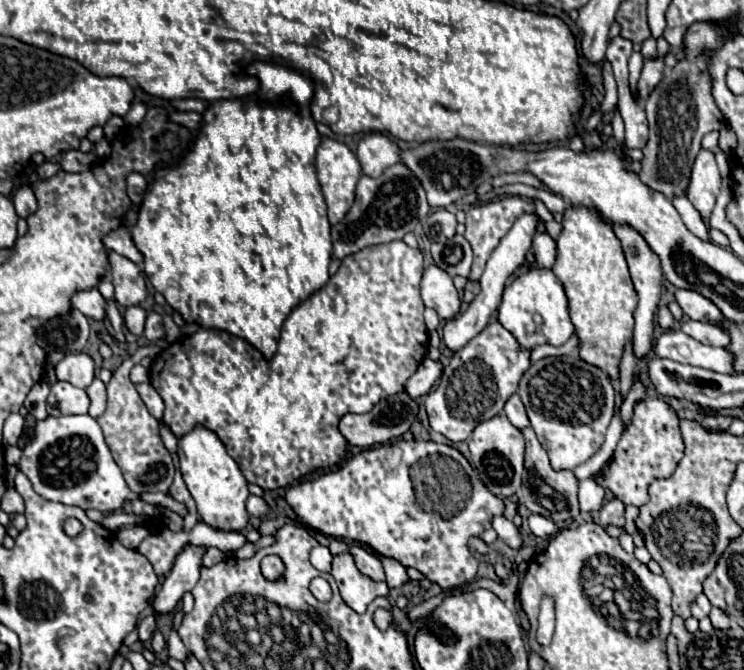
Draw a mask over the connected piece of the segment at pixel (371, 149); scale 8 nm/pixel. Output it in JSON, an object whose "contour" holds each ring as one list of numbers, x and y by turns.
{"contour":[[370,132,358,142,356,158,366,176,380,176,388,166,400,160,398,144,380,132]]}

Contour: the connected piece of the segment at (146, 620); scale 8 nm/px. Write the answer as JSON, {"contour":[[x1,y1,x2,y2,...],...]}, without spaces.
{"contour":[[148,612,148,614,142,614,140,616,140,622,138,622,138,632,140,632,140,640,148,640,154,632,154,614]]}

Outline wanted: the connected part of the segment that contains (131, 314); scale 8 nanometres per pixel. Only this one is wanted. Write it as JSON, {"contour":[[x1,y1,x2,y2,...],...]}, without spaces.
{"contour":[[130,306,130,308,126,308,126,312,124,312,124,324,126,324,126,328,128,328,132,334,142,336,146,314,148,314,148,312,146,312,144,308,140,308,140,306]]}

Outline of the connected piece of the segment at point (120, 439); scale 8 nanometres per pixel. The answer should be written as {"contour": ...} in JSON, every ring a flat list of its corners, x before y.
{"contour":[[146,345,137,349,134,355,125,359,120,368,112,374,110,384,106,386,108,392,108,406,106,412,98,418,98,424,104,432,106,444,112,452,112,458,122,470,122,476,128,484,128,488,136,494,142,492,164,492,168,494,172,480,174,480,174,462,166,446,162,444,162,438,158,434,158,422,152,418,140,400,136,386,130,382,130,368,145,357,156,358,162,350,157,345]]}

